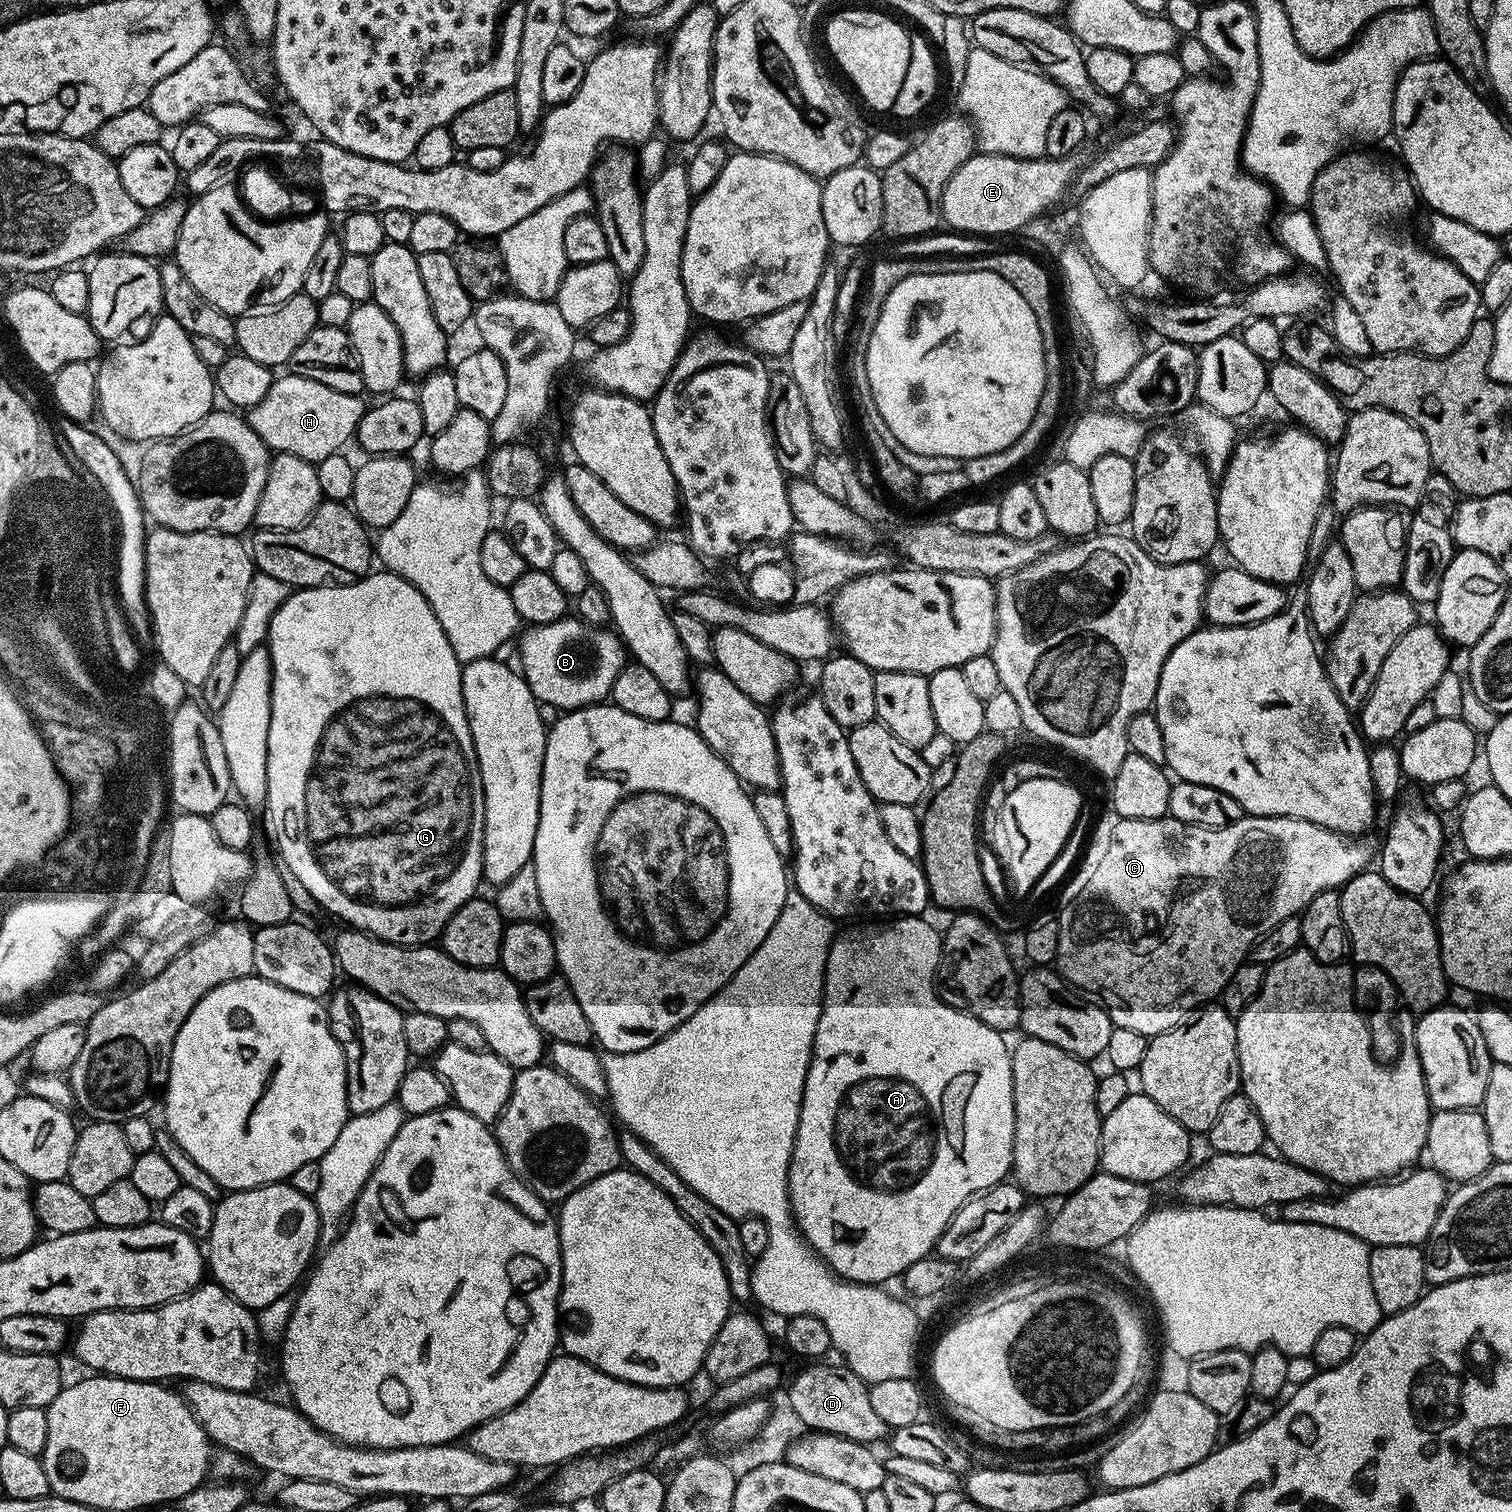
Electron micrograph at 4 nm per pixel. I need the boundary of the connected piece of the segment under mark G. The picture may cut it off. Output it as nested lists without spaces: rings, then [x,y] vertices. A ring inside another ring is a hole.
[[[376,570],[376,571],[373,571],[373,572],[372,572],[372,573],[371,573],[371,574],[369,574],[369,575],[367,575],[367,576],[365,576],[365,577],[364,577],[364,579],[362,579],[362,580],[356,580],[356,581],[355,581],[355,582],[354,582],[354,583],[352,583],[352,584],[338,584],[338,585],[335,585],[335,586],[321,586],[321,587],[319,587],[319,588],[301,588],[301,589],[299,589],[299,590],[296,590],[296,591],[293,591],[293,592],[292,592],[292,593],[291,593],[291,595],[290,595],[290,596],[289,596],[289,597],[288,597],[288,599],[286,599],[286,600],[285,600],[285,601],[284,601],[284,602],[282,602],[282,604],[281,604],[281,606],[280,606],[280,608],[279,608],[279,609],[278,609],[278,610],[277,610],[277,612],[276,612],[276,613],[275,613],[275,614],[274,614],[274,615],[273,615],[273,616],[272,616],[272,620],[271,620],[271,621],[270,621],[270,623],[269,623],[269,630],[268,630],[268,636],[267,636],[267,639],[266,639],[266,647],[267,647],[267,650],[268,650],[268,654],[269,654],[269,656],[271,656],[271,657],[272,657],[272,709],[271,709],[271,710],[270,710],[270,730],[269,730],[269,731],[268,731],[268,765],[267,765],[267,766],[266,766],[266,774],[267,774],[267,775],[268,775],[268,803],[267,803],[267,805],[266,805],[266,813],[267,813],[267,812],[268,812],[268,820],[269,820],[269,822],[270,822],[270,823],[272,823],[272,832],[273,832],[273,834],[274,834],[274,835],[276,835],[276,844],[277,844],[277,846],[278,846],[278,847],[280,847],[280,855],[278,855],[278,856],[279,856],[279,859],[280,859],[280,860],[281,860],[281,861],[283,861],[283,862],[284,862],[284,863],[285,863],[285,864],[286,864],[286,866],[290,866],[290,869],[292,869],[292,870],[294,870],[294,875],[295,875],[295,877],[296,877],[296,878],[298,878],[298,882],[302,882],[302,885],[303,885],[303,886],[306,886],[306,890],[308,890],[308,891],[309,891],[309,892],[310,892],[310,894],[311,894],[311,895],[312,895],[312,896],[313,896],[313,897],[314,897],[314,899],[316,899],[316,902],[317,902],[317,903],[318,903],[318,905],[319,905],[319,907],[320,907],[320,908],[321,908],[321,909],[323,909],[323,911],[324,911],[324,912],[325,912],[325,910],[326,910],[326,911],[328,911],[328,912],[329,912],[329,914],[330,914],[330,915],[332,915],[332,916],[337,916],[337,918],[338,918],[338,919],[340,919],[340,920],[345,920],[345,922],[346,922],[346,923],[348,923],[348,924],[345,924],[345,925],[347,925],[347,927],[348,927],[348,928],[349,928],[349,929],[352,929],[352,930],[355,930],[355,931],[357,931],[357,932],[367,932],[367,933],[368,933],[368,935],[369,935],[369,936],[377,936],[377,938],[378,938],[378,939],[379,939],[379,940],[389,940],[389,941],[390,941],[390,943],[391,943],[391,944],[402,944],[402,945],[405,945],[405,946],[428,946],[428,945],[431,945],[431,944],[432,944],[432,943],[433,943],[433,941],[435,941],[435,940],[432,940],[432,939],[434,939],[434,938],[435,938],[435,936],[436,936],[436,939],[437,939],[437,937],[439,937],[439,936],[440,936],[440,935],[441,935],[441,933],[443,933],[443,931],[444,931],[444,928],[445,928],[445,927],[446,927],[446,925],[447,925],[447,924],[448,924],[448,923],[449,923],[449,922],[450,922],[450,918],[451,918],[451,917],[452,917],[452,916],[453,916],[453,914],[454,914],[454,913],[455,913],[455,912],[456,912],[456,911],[458,911],[458,910],[459,910],[459,908],[461,908],[461,907],[462,907],[462,905],[463,905],[463,904],[464,904],[464,903],[465,903],[465,902],[466,902],[466,901],[467,901],[467,900],[470,900],[470,899],[473,899],[473,897],[475,897],[475,896],[476,896],[476,895],[477,895],[477,892],[476,892],[476,887],[478,887],[478,886],[479,886],[479,884],[482,884],[482,877],[483,877],[483,874],[484,874],[484,867],[483,867],[483,866],[482,866],[482,842],[483,842],[483,841],[484,841],[484,783],[483,783],[483,782],[482,782],[482,774],[481,774],[481,773],[480,773],[480,767],[479,767],[479,766],[478,766],[478,758],[477,758],[477,757],[476,757],[476,751],[475,751],[475,750],[474,750],[474,742],[473,742],[473,741],[472,741],[472,735],[471,735],[471,734],[470,734],[470,726],[469,726],[469,725],[468,725],[468,715],[467,715],[467,714],[466,714],[466,710],[465,710],[465,709],[464,709],[464,695],[463,695],[463,694],[462,694],[462,678],[461,678],[461,677],[460,677],[460,674],[461,674],[461,671],[462,671],[462,665],[461,665],[461,662],[460,662],[460,659],[459,659],[459,658],[457,658],[457,657],[456,657],[456,655],[455,655],[455,654],[454,654],[454,650],[453,650],[453,649],[452,649],[452,647],[451,647],[451,646],[450,646],[450,642],[449,642],[449,641],[448,641],[448,639],[447,639],[447,638],[446,638],[446,634],[445,634],[445,633],[444,633],[444,631],[443,631],[443,630],[442,630],[442,622],[438,622],[438,618],[437,618],[437,617],[436,617],[436,615],[435,615],[435,614],[434,614],[434,610],[433,610],[433,609],[432,609],[432,607],[431,607],[431,606],[430,606],[430,602],[426,602],[426,598],[425,598],[425,597],[424,597],[424,595],[422,595],[422,594],[421,594],[421,593],[420,593],[420,592],[419,592],[419,591],[418,591],[418,590],[417,590],[417,589],[416,589],[416,587],[415,587],[415,586],[414,586],[414,585],[412,585],[412,584],[411,584],[411,582],[410,582],[410,581],[408,581],[408,580],[404,580],[404,579],[402,579],[402,578],[401,578],[401,576],[399,576],[399,575],[398,575],[398,574],[394,574],[394,573],[393,573],[393,572],[389,572],[389,571],[387,571],[387,570]]]

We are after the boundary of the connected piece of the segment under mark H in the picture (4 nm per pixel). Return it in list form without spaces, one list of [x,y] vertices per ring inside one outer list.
[[[277,375],[266,398],[247,409],[246,419],[254,434],[258,434],[258,438],[262,438],[264,445],[273,453],[294,454],[294,458],[317,465],[337,455],[343,449],[340,447],[355,437],[358,422],[362,422],[366,411],[364,399],[363,395],[330,390],[330,386],[314,382],[314,378]]]

